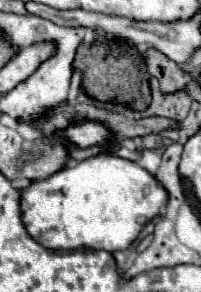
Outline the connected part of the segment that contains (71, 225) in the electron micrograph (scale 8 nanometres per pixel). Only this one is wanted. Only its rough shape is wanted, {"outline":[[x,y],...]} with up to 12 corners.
{"outline":[[107,153],[21,191],[47,249],[127,249],[167,203]]}

